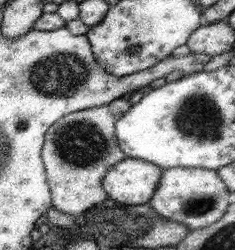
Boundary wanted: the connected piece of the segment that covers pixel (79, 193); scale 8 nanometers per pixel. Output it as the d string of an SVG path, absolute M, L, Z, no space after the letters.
M123 97L111 101L108 105L69 113L50 126L41 156L52 205L55 208L80 221L87 209L109 198L102 187L103 177L114 164L127 158L119 148L115 136L115 123L130 106L128 99Z

